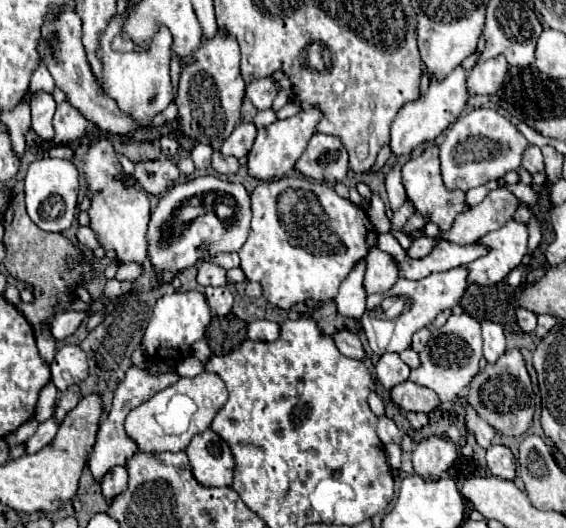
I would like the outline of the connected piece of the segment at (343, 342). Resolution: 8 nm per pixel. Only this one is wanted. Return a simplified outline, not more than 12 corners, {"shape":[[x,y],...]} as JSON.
{"shape":[[354,331],[332,335],[340,353],[364,359],[366,353]]}

